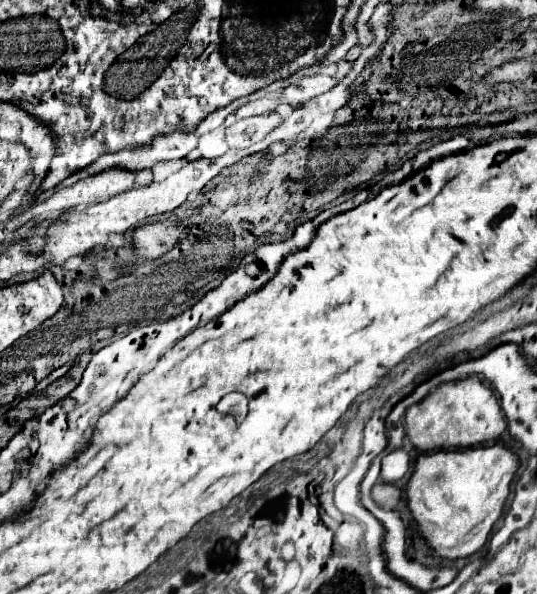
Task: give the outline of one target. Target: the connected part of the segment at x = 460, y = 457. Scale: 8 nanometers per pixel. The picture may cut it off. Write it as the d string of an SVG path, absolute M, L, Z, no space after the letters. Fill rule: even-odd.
M502 441L484 449L432 451L416 459L416 469L408 483L408 507L428 545L448 559L468 557L480 551L494 523L504 511L510 483L520 467L520 459Z

